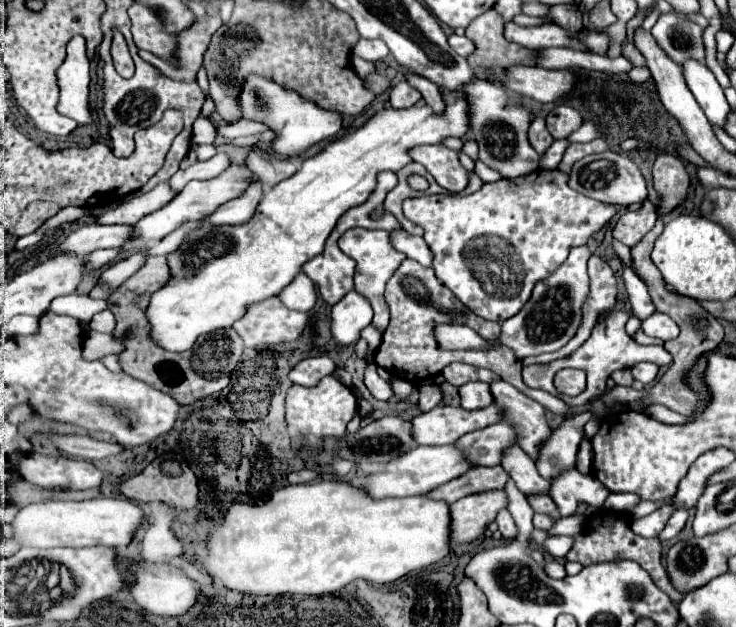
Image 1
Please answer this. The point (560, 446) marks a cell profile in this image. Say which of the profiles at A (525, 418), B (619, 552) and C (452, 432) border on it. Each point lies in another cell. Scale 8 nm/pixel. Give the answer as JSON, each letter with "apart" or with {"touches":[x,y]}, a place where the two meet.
{"A":{"touches":[542,443]},"B":"apart","C":"apart"}

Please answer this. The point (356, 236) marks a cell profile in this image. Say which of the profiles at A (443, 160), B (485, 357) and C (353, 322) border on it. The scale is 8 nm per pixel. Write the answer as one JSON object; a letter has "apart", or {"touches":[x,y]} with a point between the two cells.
{"A":"apart","B":{"touches":[384,296]},"C":{"touches":[368,301]}}

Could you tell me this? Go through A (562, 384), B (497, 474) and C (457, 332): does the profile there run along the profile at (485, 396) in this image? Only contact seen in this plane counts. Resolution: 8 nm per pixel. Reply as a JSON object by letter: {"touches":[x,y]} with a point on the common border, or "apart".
{"A":"apart","B":"apart","C":"apart"}

